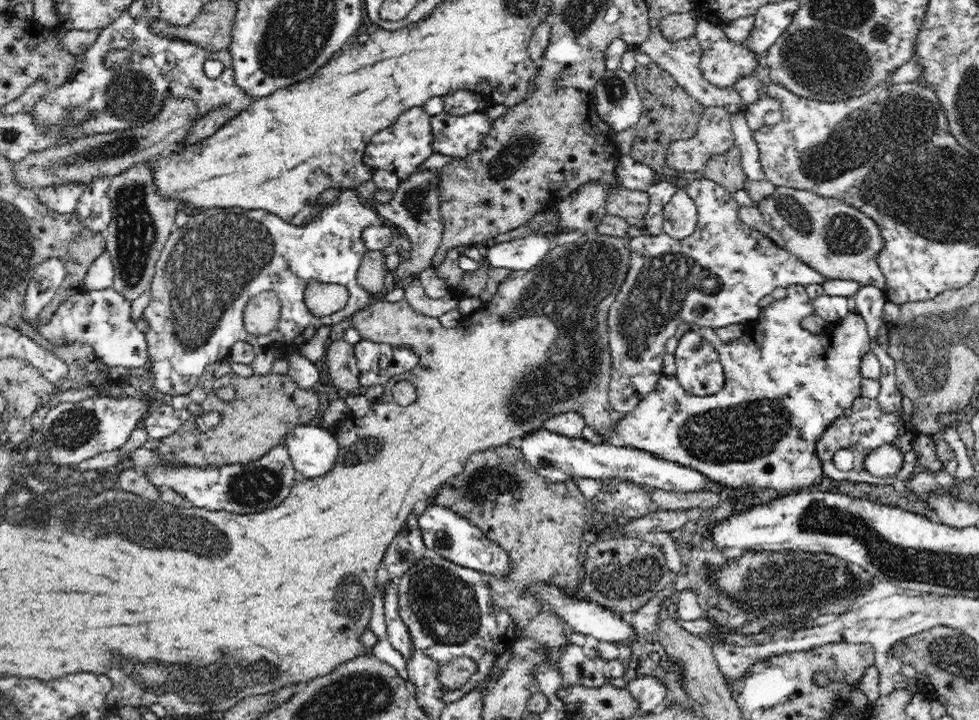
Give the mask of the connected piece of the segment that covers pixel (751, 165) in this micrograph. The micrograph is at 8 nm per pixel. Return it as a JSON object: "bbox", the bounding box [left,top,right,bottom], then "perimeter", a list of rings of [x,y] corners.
{"bbox":[730,112,765,181],"perimeter":[[[743,112],[731,115],[730,125],[732,125],[734,142],[740,148],[742,168],[747,179],[749,181],[764,181],[765,174],[760,164],[758,146]]]}

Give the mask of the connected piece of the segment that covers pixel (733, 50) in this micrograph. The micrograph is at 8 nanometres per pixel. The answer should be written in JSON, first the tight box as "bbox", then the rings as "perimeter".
{"bbox":[695,20,761,88],"perimeter":[[[698,20],[695,28],[695,35],[701,46],[700,68],[704,73],[704,78],[719,86],[719,88],[733,88],[733,84],[745,76],[756,73],[759,68],[761,55],[754,54],[745,44],[737,44],[730,41],[720,26],[711,22]]]}

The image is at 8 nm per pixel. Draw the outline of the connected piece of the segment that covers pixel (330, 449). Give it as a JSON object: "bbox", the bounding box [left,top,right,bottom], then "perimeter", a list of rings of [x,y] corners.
{"bbox":[285,426,339,477],"perimeter":[[[300,426],[285,436],[292,464],[299,477],[316,477],[334,466],[339,446],[332,429]]]}

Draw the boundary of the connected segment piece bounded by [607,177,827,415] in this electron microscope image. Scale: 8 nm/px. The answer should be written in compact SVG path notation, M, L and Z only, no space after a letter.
M691 177L684 189L697 208L697 225L690 236L678 240L664 232L658 236L640 234L629 239L628 274L615 302L610 306L607 319L612 363L607 398L617 415L634 410L649 392L657 390L660 372L664 368L664 356L667 354L664 346L669 338L679 336L683 328L710 327L715 330L732 324L749 324L758 319L760 300L776 288L788 288L792 284L801 284L805 288L808 284L822 284L827 279L792 252L780 248L760 231L742 222L738 215L740 205L734 199L733 192L712 180Z

